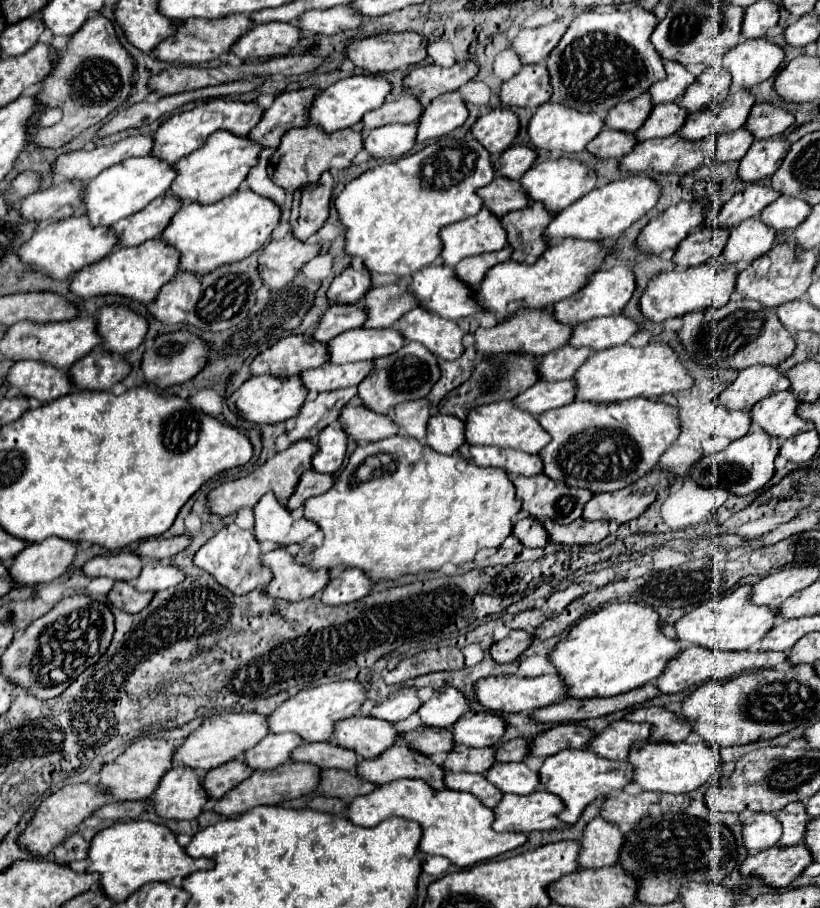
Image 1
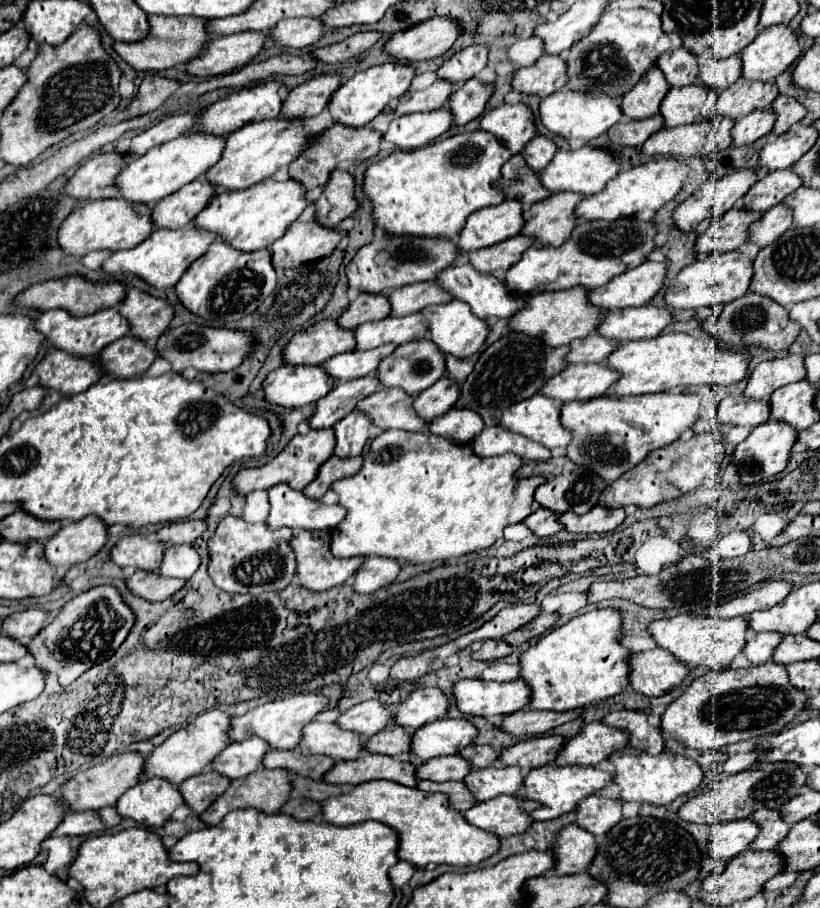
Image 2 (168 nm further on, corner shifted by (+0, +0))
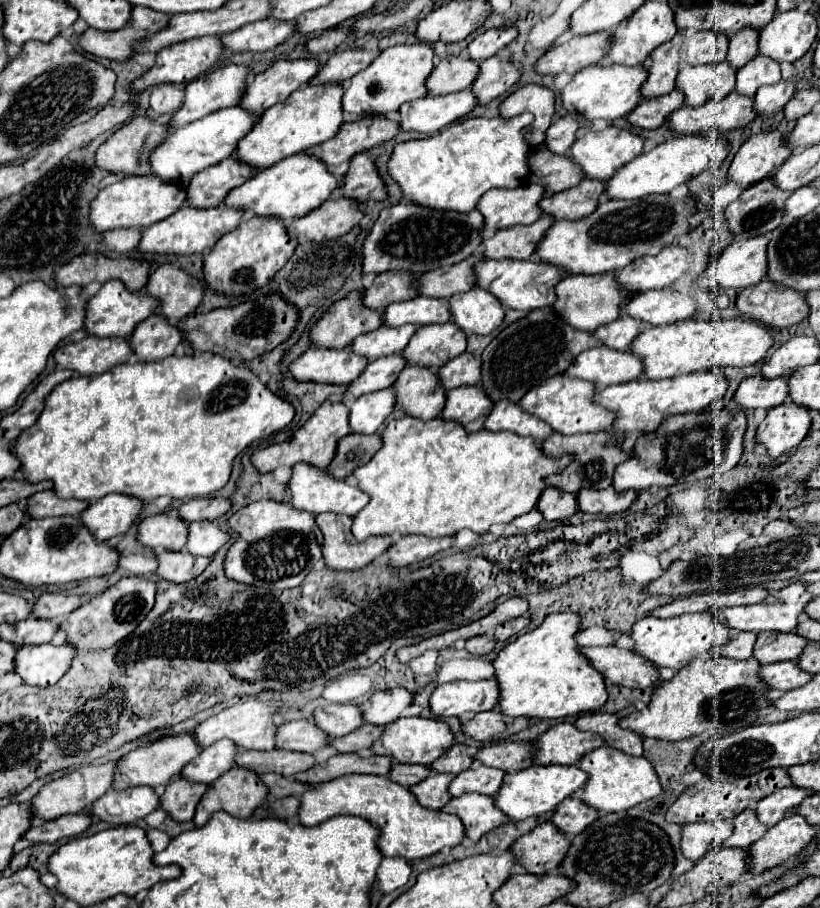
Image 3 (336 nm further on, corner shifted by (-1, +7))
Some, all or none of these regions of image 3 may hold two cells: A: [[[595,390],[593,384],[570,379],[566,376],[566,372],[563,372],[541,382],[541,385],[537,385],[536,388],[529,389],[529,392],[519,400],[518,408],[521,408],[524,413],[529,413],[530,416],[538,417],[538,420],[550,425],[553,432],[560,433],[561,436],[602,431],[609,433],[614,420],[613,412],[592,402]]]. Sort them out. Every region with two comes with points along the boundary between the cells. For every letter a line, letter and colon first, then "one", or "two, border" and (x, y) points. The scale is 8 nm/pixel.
A: one

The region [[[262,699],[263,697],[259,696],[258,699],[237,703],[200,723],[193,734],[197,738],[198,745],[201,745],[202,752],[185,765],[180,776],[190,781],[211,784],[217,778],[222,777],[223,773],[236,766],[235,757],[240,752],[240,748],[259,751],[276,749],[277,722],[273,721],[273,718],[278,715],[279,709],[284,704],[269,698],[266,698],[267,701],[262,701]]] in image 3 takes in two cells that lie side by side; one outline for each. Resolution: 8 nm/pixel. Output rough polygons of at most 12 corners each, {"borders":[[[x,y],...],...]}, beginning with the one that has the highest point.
{"borders":[[[263,697],[200,723],[198,745],[227,738],[243,749],[276,749],[284,704]],[[220,739],[180,776],[211,784],[233,766],[240,747]]]}

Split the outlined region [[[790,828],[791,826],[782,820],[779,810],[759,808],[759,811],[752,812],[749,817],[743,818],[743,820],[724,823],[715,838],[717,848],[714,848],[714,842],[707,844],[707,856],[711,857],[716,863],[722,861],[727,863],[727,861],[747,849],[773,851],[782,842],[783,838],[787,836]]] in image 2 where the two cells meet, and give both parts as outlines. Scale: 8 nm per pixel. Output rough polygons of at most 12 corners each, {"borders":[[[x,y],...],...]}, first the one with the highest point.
{"borders":[[[759,808],[749,816],[760,833],[749,845],[773,851],[791,826],[779,810]],[[750,817],[724,823],[707,856],[727,863],[759,836]]]}

